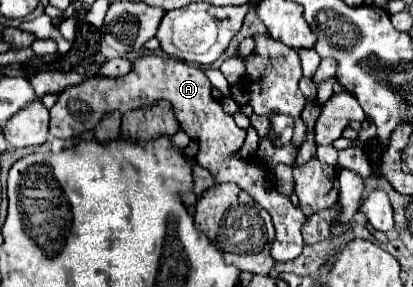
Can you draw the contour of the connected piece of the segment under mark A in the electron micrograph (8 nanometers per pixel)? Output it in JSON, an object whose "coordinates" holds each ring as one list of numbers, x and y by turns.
{"coordinates":[[155,54,137,58,133,62,133,70,127,76,109,78,109,76,93,76,85,78,77,86,69,86,69,90,63,90,59,94,57,104,51,108,51,122,49,122,49,134,57,138,73,138,75,136,75,122,77,122,77,136,83,130,93,130,95,124,103,118,107,110,133,110,141,106,151,106,155,100,165,98,173,104,175,118,181,124,181,130,187,132,191,138,199,140,199,152,197,152,197,164,207,168,217,182,233,182,247,190,273,218,277,238,271,246,271,256,277,262,289,262,297,258,303,250,303,238,301,238,301,226,305,222,305,214,291,204,291,200,283,194,279,194,271,180,269,172,241,156,237,156,239,148,245,142,245,130,237,128,233,118,227,116,217,100,211,96,211,82,205,76,205,72,197,66,189,66,175,58,161,58]]}

